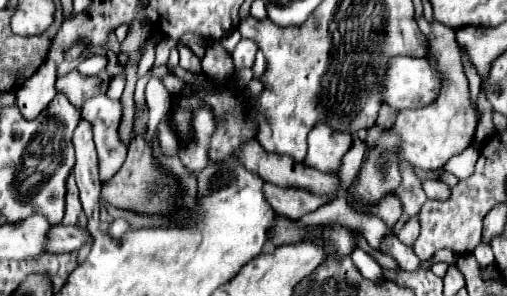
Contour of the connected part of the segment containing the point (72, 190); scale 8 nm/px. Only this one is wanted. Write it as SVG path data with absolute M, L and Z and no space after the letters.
M70 171L68 175L68 181L66 181L66 213L64 213L64 219L62 223L64 225L70 225L70 223L78 223L78 225L86 225L88 223L88 217L82 209L82 203L80 203L80 197L78 197L78 187L74 183L74 173Z

